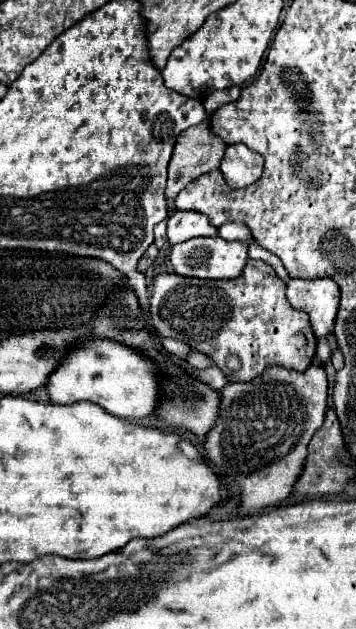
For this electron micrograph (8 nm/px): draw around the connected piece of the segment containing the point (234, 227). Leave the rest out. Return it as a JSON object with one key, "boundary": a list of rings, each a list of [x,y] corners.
{"boundary":[[[226,222],[218,228],[218,236],[224,240],[244,240],[244,242],[252,242],[252,234],[250,230],[240,224],[240,222]]]}

